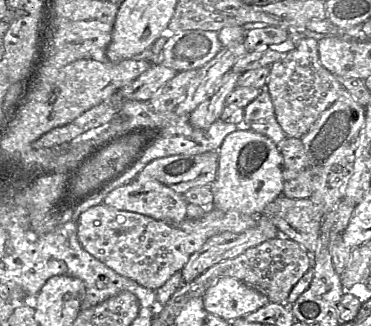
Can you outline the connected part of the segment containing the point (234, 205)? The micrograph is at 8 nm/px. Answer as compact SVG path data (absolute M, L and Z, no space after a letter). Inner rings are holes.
M236 130L225 137L218 152L219 152L219 162L218 162L217 175L214 181L211 183L211 185L205 185L205 186L211 187L212 194L213 194L213 201L212 201L213 208L218 209L219 211L231 212L234 214L243 214L246 216L257 216L257 215L261 215L265 207L269 203L271 203L277 196L283 193L282 156L278 150L278 146L276 146L273 143L273 141L267 138L266 136L253 132L253 131Z

